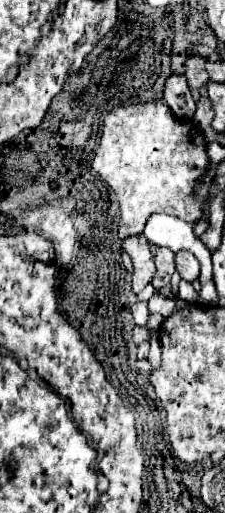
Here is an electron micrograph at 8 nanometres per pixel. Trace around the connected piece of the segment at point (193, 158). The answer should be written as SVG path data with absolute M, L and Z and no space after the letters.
M164 101L122 105L106 115L102 141L92 167L106 179L120 201L120 239L140 235L152 213L168 213L182 221L202 217L202 203L194 201L194 185L208 169L202 133L170 113Z

